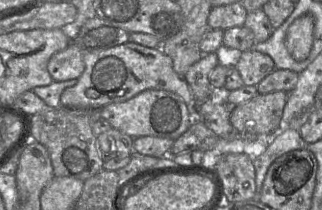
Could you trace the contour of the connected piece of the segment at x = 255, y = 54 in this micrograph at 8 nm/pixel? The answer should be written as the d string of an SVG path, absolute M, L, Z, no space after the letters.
M255 49L243 51L235 64L246 86L256 86L275 68L274 60L267 54Z

